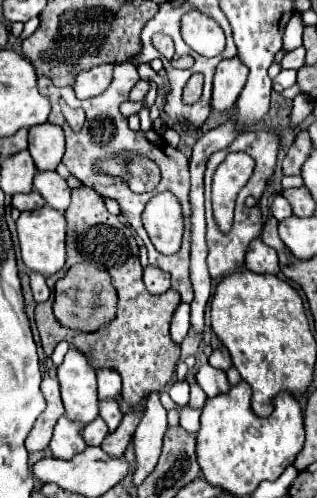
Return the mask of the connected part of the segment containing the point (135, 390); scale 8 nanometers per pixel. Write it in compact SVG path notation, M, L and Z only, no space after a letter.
M78 187L72 189L72 203L66 209L66 221L68 221L68 259L60 273L50 275L46 281L50 287L74 265L80 261L96 263L98 267L104 267L112 283L118 291L118 311L116 317L108 323L108 327L100 327L94 333L82 333L82 331L70 331L58 323L58 319L52 313L52 299L46 303L36 305L36 325L42 339L42 349L50 357L54 347L60 341L68 341L76 351L84 353L86 359L94 369L114 369L122 377L122 399L136 407L140 405L152 391L162 391L172 375L174 367L180 359L180 347L174 345L170 339L170 321L180 305L180 293L174 289L152 295L144 287L142 281L142 265L138 259L138 245L134 241L134 235L128 225L124 225L118 217L110 215L104 197L100 197L90 187Z

